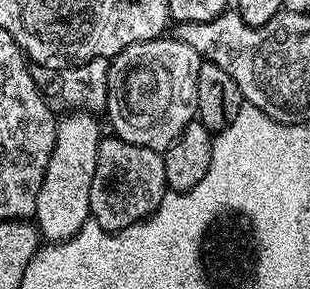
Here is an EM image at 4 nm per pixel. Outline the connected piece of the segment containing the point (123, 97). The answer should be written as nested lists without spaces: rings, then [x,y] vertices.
[[[175,36],[130,44],[108,63],[108,108],[111,133],[142,148],[166,151],[197,117],[198,68],[202,59]]]

